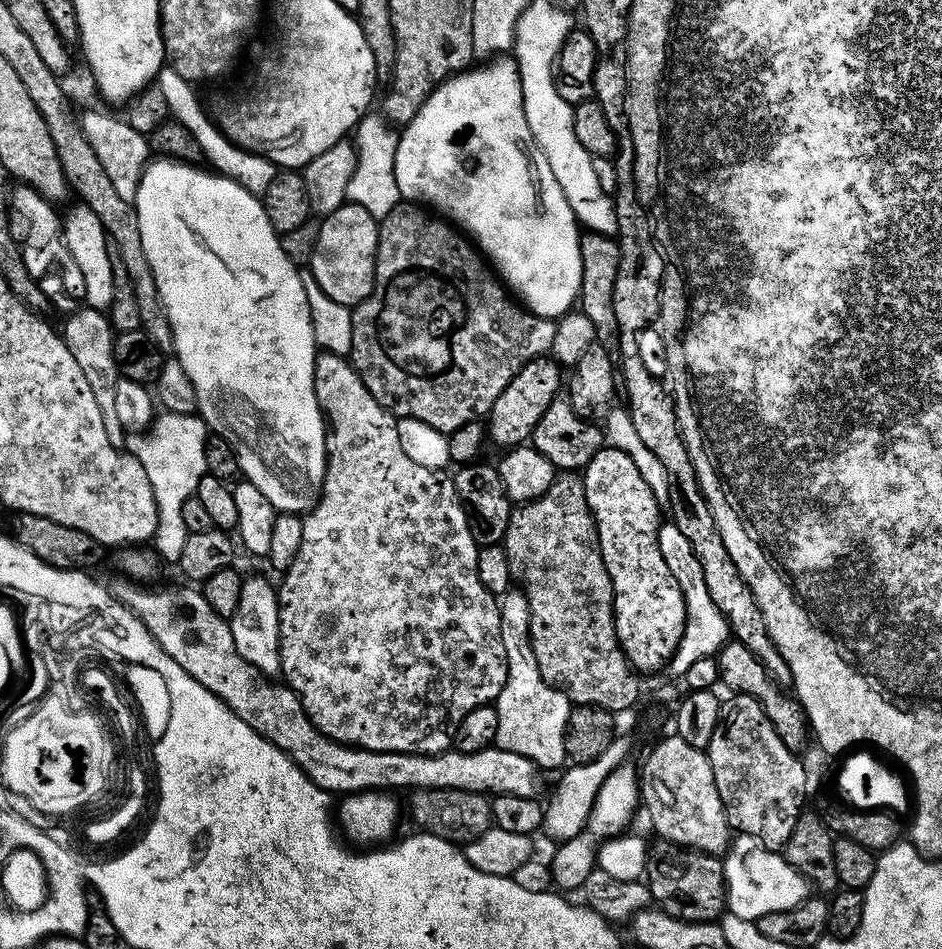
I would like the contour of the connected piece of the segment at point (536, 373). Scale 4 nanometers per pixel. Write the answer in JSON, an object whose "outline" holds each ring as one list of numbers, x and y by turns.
{"outline":[[548,356,531,360,510,380,510,385,495,399,494,406,486,418,486,434,501,448,517,447,525,443,532,434,542,414,549,408,552,398,559,393,559,363]]}

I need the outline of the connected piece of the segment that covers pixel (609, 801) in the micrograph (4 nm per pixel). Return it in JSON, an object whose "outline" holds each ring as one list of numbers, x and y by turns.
{"outline":[[623,764,612,771,603,782,593,803,593,808,588,816,585,830,557,845,558,850,555,852,552,860,549,861,549,872,552,874,553,885,562,892,566,890,581,889,586,878,596,868,597,844,623,835,634,812,639,807,639,781,635,767,629,764]]}

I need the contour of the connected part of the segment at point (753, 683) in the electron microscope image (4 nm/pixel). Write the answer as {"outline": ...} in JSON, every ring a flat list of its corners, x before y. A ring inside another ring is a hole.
{"outline":[[730,640,717,653,716,661,720,672,719,681,722,684,725,683,730,688,729,691,739,695,752,696,759,701,763,706,764,713,770,718,771,724,787,748,797,754,803,753,802,750,806,746,806,738,808,739,810,732,803,708,793,695,784,691,783,687,777,684,776,679,770,675,751,650,737,640]]}

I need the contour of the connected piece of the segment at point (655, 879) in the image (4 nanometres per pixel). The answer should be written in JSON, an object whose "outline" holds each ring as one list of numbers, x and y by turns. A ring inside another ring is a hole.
{"outline":[[657,839,655,843,651,845,646,869,646,883,652,891,655,907,688,924,715,921,726,908,723,859,710,852,698,852,693,847,680,847,668,840]]}

